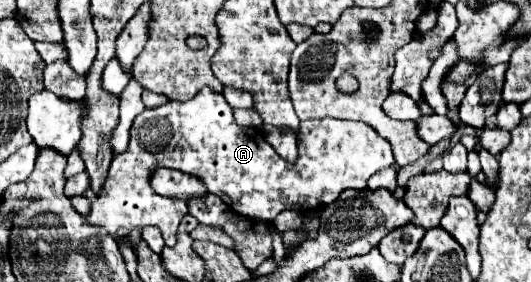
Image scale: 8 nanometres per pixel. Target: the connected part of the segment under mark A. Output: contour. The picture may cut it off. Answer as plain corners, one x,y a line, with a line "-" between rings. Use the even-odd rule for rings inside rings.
203,88
197,92
195,98
187,102
173,102
167,100
165,104
145,110
139,114
131,126
131,140
129,148
125,154
115,156
109,168
109,176
105,178
101,196
95,196
91,200
91,212
87,220
93,226
105,228
105,232
111,232
111,236
119,236
119,232
129,232
135,226
157,226
163,234
163,240
167,246
175,244
177,236
177,226
182,217
188,213
186,201
182,199
169,199
153,192
149,178
151,172
159,166
165,168
177,168
181,172
187,172
191,176
197,176
203,180
210,193
221,196
229,208
239,212
241,216
249,216
255,220
273,220
281,210
311,210
311,208
321,208
339,198
339,194
347,188
351,190
365,190
367,180
379,172
381,168
393,166
393,152
389,148
389,142
379,136
373,128
361,124
361,122
351,122
351,120
333,120
333,118
323,118
323,120
305,120
299,126
299,158
295,166
287,164
275,150
267,144
265,136
261,130
255,128
243,128
237,126
233,120
233,110
225,102
223,94
213,92
211,88
-
147,148
159,148
157,152
149,152

